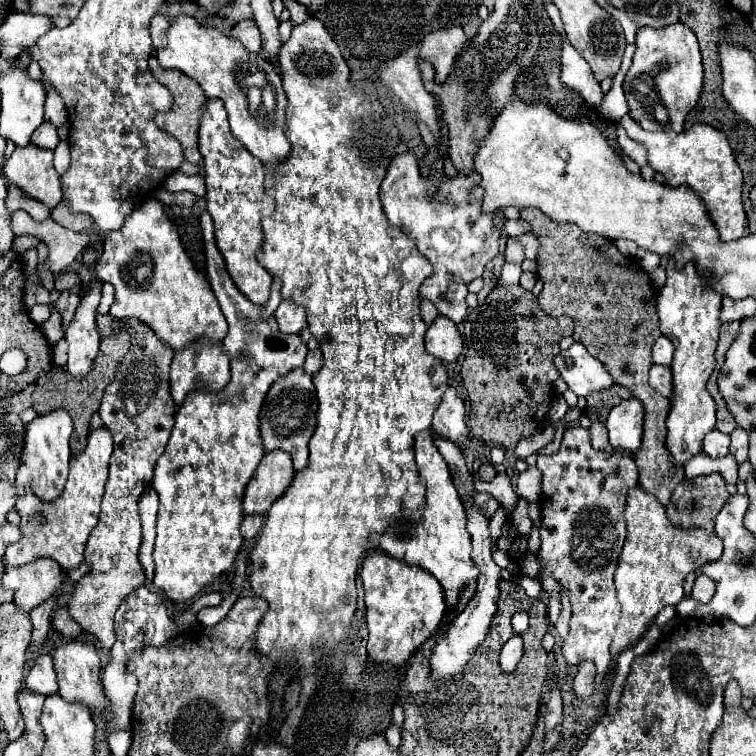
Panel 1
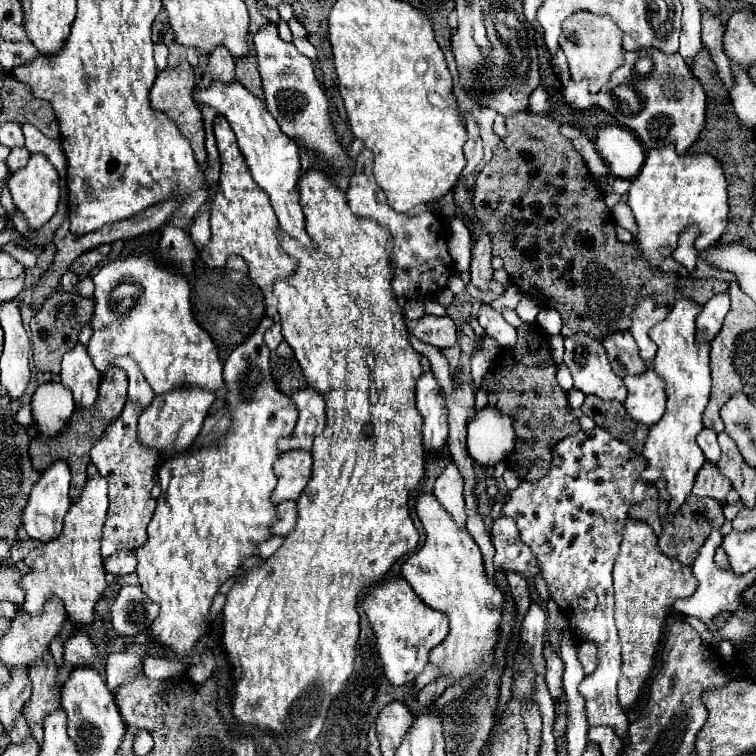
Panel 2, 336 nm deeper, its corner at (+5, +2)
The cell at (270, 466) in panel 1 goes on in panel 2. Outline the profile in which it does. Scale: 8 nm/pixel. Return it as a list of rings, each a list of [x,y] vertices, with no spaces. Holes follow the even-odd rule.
[[[289,451],[283,453],[273,469],[277,477],[277,487],[273,491],[273,503],[281,503],[287,499],[299,499],[301,491],[311,479],[311,453],[309,451]]]

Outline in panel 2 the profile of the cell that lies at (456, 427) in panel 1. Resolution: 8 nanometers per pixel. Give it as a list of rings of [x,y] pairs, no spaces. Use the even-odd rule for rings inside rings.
[[[449,463],[447,469],[437,477],[433,495],[441,507],[453,517],[453,521],[463,529],[465,527],[465,499],[463,499],[463,477],[457,471],[455,463]]]

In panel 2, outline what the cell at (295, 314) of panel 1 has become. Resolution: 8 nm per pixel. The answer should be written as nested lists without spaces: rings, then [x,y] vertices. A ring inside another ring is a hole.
[[[275,323],[273,327],[269,327],[269,329],[265,331],[263,341],[265,341],[265,345],[267,345],[269,349],[275,349],[275,347],[283,341],[283,337],[281,337],[281,325],[279,325],[279,323]]]

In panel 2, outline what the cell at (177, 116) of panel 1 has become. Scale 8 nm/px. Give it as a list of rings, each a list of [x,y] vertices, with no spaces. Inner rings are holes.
[[[179,63],[177,67],[173,67],[173,69],[163,69],[163,71],[157,75],[157,79],[155,79],[155,83],[153,83],[151,91],[149,91],[149,97],[151,97],[151,107],[153,107],[155,111],[165,113],[165,115],[179,127],[179,131],[189,139],[189,143],[191,143],[191,147],[193,147],[193,151],[195,151],[195,161],[197,161],[199,165],[203,165],[205,159],[207,159],[207,151],[205,151],[203,117],[201,117],[201,111],[197,109],[197,105],[195,105],[195,101],[193,101],[193,89],[195,89],[195,85],[197,85],[197,81],[195,81],[195,71],[193,71],[193,67],[187,65],[187,63]]]

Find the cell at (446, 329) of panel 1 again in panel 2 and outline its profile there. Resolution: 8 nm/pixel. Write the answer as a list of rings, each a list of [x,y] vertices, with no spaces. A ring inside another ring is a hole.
[[[423,315],[413,327],[413,335],[429,345],[439,349],[453,347],[457,341],[457,325],[451,317],[437,317],[437,315]]]

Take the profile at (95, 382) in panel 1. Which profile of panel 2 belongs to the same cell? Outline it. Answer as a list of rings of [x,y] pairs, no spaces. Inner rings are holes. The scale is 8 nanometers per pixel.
[[[111,367],[107,371],[107,375],[103,377],[101,381],[101,387],[99,387],[99,399],[95,401],[93,407],[89,409],[83,409],[83,407],[77,407],[67,429],[57,435],[57,437],[51,437],[51,439],[43,439],[43,437],[35,437],[31,441],[31,463],[35,465],[35,471],[43,473],[49,465],[53,465],[55,461],[67,461],[69,469],[71,469],[71,499],[77,501],[81,497],[81,491],[85,487],[85,481],[87,481],[87,465],[91,463],[91,457],[89,457],[89,451],[91,447],[99,441],[99,437],[105,433],[107,425],[111,421],[115,421],[123,407],[125,407],[125,401],[127,401],[127,375],[123,369],[119,367]]]

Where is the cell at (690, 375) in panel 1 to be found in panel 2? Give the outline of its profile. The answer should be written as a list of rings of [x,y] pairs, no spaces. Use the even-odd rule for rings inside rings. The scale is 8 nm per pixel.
[[[677,293],[675,307],[667,315],[667,319],[651,329],[651,339],[659,347],[653,367],[667,383],[665,387],[667,409],[663,417],[655,425],[651,425],[647,433],[643,445],[643,459],[647,461],[647,467],[641,473],[641,477],[649,485],[665,481],[665,489],[669,493],[669,513],[675,513],[683,505],[683,501],[693,489],[697,471],[705,463],[705,457],[695,437],[703,429],[701,415],[709,401],[711,377],[709,377],[709,343],[695,341],[695,317],[699,315],[699,311],[701,307],[691,307],[691,303],[683,303],[683,299],[679,299]]]

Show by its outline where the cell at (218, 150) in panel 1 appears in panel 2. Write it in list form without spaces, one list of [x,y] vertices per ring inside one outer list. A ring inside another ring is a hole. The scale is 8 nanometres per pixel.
[[[221,115],[215,117],[213,129],[217,137],[217,149],[221,155],[221,179],[219,179],[219,191],[215,193],[215,199],[211,203],[213,235],[207,241],[207,245],[201,249],[201,259],[209,267],[223,267],[231,255],[243,257],[245,265],[249,267],[249,277],[263,291],[267,307],[265,315],[273,317],[277,311],[273,283],[291,277],[297,269],[297,263],[283,251],[279,243],[279,237],[275,233],[279,229],[279,223],[275,219],[275,213],[271,211],[271,203],[265,191],[251,179],[251,173],[247,171],[247,163],[243,163],[243,155],[235,143],[235,135],[231,135],[227,119],[223,119]]]

